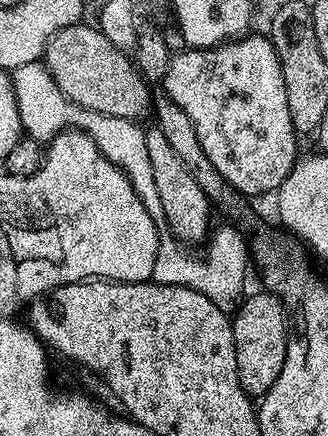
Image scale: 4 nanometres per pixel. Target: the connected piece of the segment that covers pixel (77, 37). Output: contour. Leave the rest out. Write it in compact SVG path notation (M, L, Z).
M79 21L60 28L43 50L42 62L58 88L70 101L96 113L135 121L143 121L147 115L149 118L154 107L149 82L137 71L135 62L102 34L99 26L87 27L85 23Z

